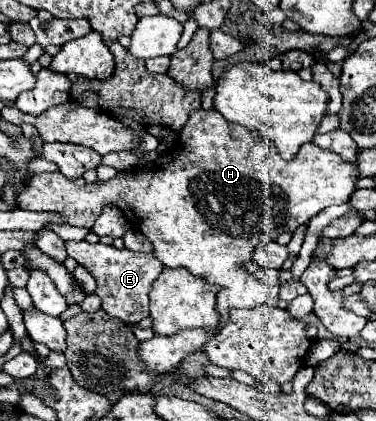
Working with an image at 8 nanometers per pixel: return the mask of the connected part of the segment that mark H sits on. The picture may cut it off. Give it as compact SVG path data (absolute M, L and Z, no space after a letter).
M199 108L199 110L195 110L195 114L191 114L191 118L187 120L187 126L183 126L183 130L179 132L177 146L175 146L169 154L159 156L155 162L149 162L149 164L145 164L145 166L133 168L133 170L129 170L129 172L119 172L113 180L107 180L107 182L93 182L93 184L87 184L83 178L63 178L63 174L59 174L59 172L37 174L35 178L29 180L29 186L21 192L21 196L17 196L17 202L21 202L21 208L23 208L23 210L63 214L63 216L67 218L67 224L79 226L79 228L87 228L87 230L93 228L97 216L103 212L105 206L109 206L109 204L111 204L111 206L117 206L117 208L125 214L125 218L131 222L131 226L133 226L135 230L143 232L143 234L151 240L151 244L155 246L155 258L157 258L163 266L167 266L167 268L183 266L183 268L187 268L191 274L197 274L197 276L205 278L209 284L219 284L219 286L223 288L223 290L219 292L219 298L217 298L217 304L215 304L215 306L217 306L215 310L217 310L217 314L219 314L219 326L217 326L215 332L209 332L209 330L200 328L186 329L181 330L179 334L173 334L173 336L153 336L151 340L141 342L141 346L139 346L139 356L141 356L141 360L147 364L149 370L153 370L153 372L157 372L157 374L163 374L163 372L173 370L175 366L179 366L187 354L193 354L195 350L201 350L203 344L207 344L207 340L213 338L213 336L219 332L219 328L223 328L223 326L227 324L227 318L229 318L229 310L231 310L231 308L255 308L255 306L263 306L263 304L275 304L275 302L277 302L277 296L273 294L273 290L271 290L269 286L265 286L263 282L257 282L257 278L253 278L253 276L247 274L247 272L233 272L233 270L237 270L239 264L251 260L251 252L253 252L253 248L255 248L257 244L263 244L263 242L269 242L269 240L277 240L283 232L295 232L297 226L307 224L315 214L319 214L323 208L327 208L327 206L331 206L331 204L345 204L345 202L349 202L349 200L351 200L351 194L357 190L357 180L359 180L359 170L355 170L355 164L345 162L341 156L337 156L337 154L333 154L333 152L329 152L329 150L323 150L323 148L319 148L319 146L315 146L315 144L303 144L301 150L297 152L297 158L287 162L287 160L283 160L283 158L279 156L275 144L273 144L271 140L265 140L265 138L261 138L259 134L255 134L255 130L247 130L245 126L227 122L223 116L217 114L215 108L213 108L213 110L203 110L203 108Z

